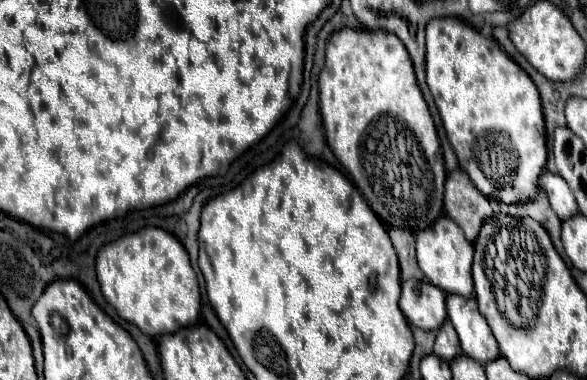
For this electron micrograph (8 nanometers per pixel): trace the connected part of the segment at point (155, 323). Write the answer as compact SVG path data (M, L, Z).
M154 226L128 234L98 250L96 274L108 304L150 338L194 326L200 316L200 286L186 248L176 236Z

